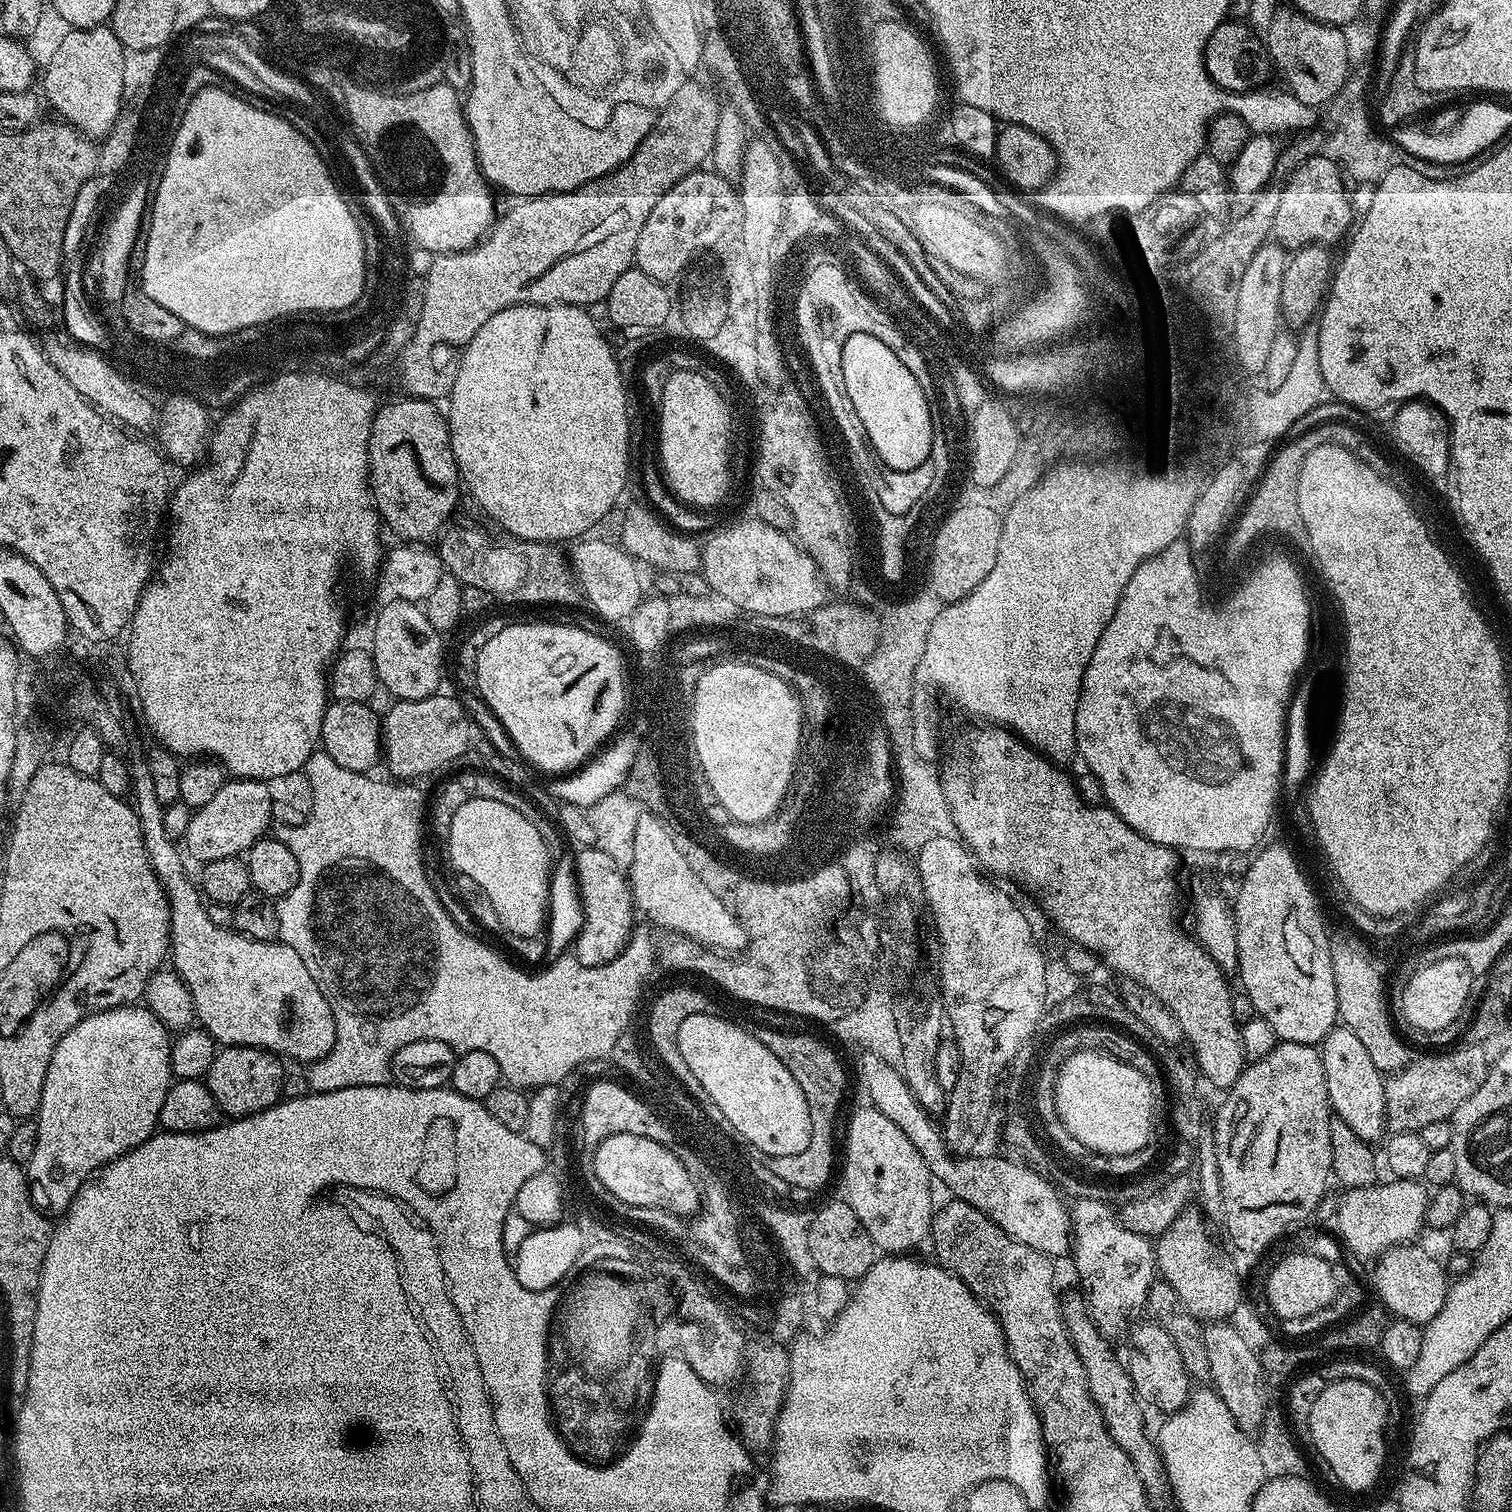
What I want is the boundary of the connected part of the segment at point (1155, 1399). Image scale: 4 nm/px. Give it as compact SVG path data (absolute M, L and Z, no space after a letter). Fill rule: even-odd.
M1151 1322L1139 1324L1131 1329L1132 1357L1126 1360L1126 1367L1132 1375L1136 1393L1149 1409L1157 1408L1158 1411L1164 1412L1163 1414L1177 1412L1187 1404L1190 1395L1190 1377L1182 1362L1182 1354L1178 1354L1174 1338L1170 1338L1170 1334L1162 1330L1162 1326Z

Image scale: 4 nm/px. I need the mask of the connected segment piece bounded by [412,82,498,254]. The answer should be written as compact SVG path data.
M441 82L416 90L416 100L420 100L420 116L416 116L416 124L420 124L432 140L436 140L436 148L444 152L444 160L448 163L448 188L444 188L444 193L433 204L424 204L424 208L416 208L416 212L412 212L412 228L416 228L416 236L424 240L428 254L473 248L492 227L498 208L496 212L496 204L492 201L493 189L480 172L472 132L464 116L461 93Z

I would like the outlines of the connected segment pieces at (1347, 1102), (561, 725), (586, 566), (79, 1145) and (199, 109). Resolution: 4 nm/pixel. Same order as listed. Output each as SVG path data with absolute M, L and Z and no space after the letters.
M1343 1026L1332 1028L1330 1034L1326 1034L1324 1041L1318 1045L1318 1051L1326 1074L1328 1103L1334 1115L1342 1118L1342 1121L1354 1130L1354 1134L1367 1142L1375 1142L1380 1135L1383 1137L1386 1132L1385 1077L1378 1070L1378 1066L1374 1066L1370 1053L1362 1047L1362 1042L1354 1035L1354 1030Z
M545 622L539 627L531 628L528 624L508 625L502 634L490 638L486 646L482 646L475 664L474 679L480 687L480 696L485 700L487 711L492 712L500 720L502 726L508 731L509 738L515 744L515 748L524 748L528 756L532 756L532 768L541 773L548 768L572 768L579 769L589 758L595 757L616 735L612 724L616 724L616 716L620 716L620 700L618 687L618 661L616 652L612 652L608 645L603 648L595 637L595 631L584 628L571 628L568 624L551 624Z
M581 538L571 545L570 553L571 569L575 573L578 581L579 591L583 599L588 599L592 603L594 611L600 613L599 619L604 622L620 622L631 617L632 613L639 607L642 601L640 594L640 572L637 561L633 560L629 552L625 552L623 547L615 539L612 540L588 540L592 538Z
M146 1006L111 1008L86 1016L54 1046L54 1058L46 1070L40 1111L34 1119L38 1126L38 1147L26 1166L32 1201L45 1214L63 1214L78 1190L105 1164L134 1150L158 1131L162 1102L174 1083L170 1054L173 1037Z
M201 87L200 92L193 97L192 101L186 106L186 114L182 118L182 122L176 128L176 133L171 144L167 147L168 157L165 162L166 178L160 187L160 197L151 201L150 219L146 224L146 258L144 259L144 268L138 273L139 283L142 285L144 292L150 298L154 298L154 302L158 302L158 306L166 306L166 310L170 310L170 314L177 320L181 320L184 324L189 324L188 328L193 332L204 332L208 336L226 336L232 333L240 332L246 327L258 327L261 324L270 323L281 317L292 317L297 312L338 312L343 308L348 308L356 302L364 290L365 262L364 262L364 244L363 235L359 230L359 224L351 214L350 209L343 201L344 193L339 185L332 180L328 168L318 151L314 146L300 133L290 121L286 120L283 115L277 115L272 111L264 108L256 107L249 103L248 100L241 98L235 91L229 90L227 87Z

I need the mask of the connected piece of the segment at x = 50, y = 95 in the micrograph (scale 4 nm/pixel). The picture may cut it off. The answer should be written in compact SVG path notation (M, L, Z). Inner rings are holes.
M101 26L98 28L77 28L75 30L68 30L68 33L61 38L60 41L56 44L56 49L52 52L52 57L48 60L48 65L45 68L42 68L42 76L44 72L44 96L43 99L46 101L48 99L48 104L51 108L51 111L55 115L61 114L64 112L65 116L72 117L72 120L76 121L76 124L82 128L88 129L88 132L102 132L108 124L111 124L112 117L115 116L116 104L120 99L122 99L122 70L124 69L124 62L126 59L126 49L124 49L121 44L118 42L118 38L112 32L111 27Z

